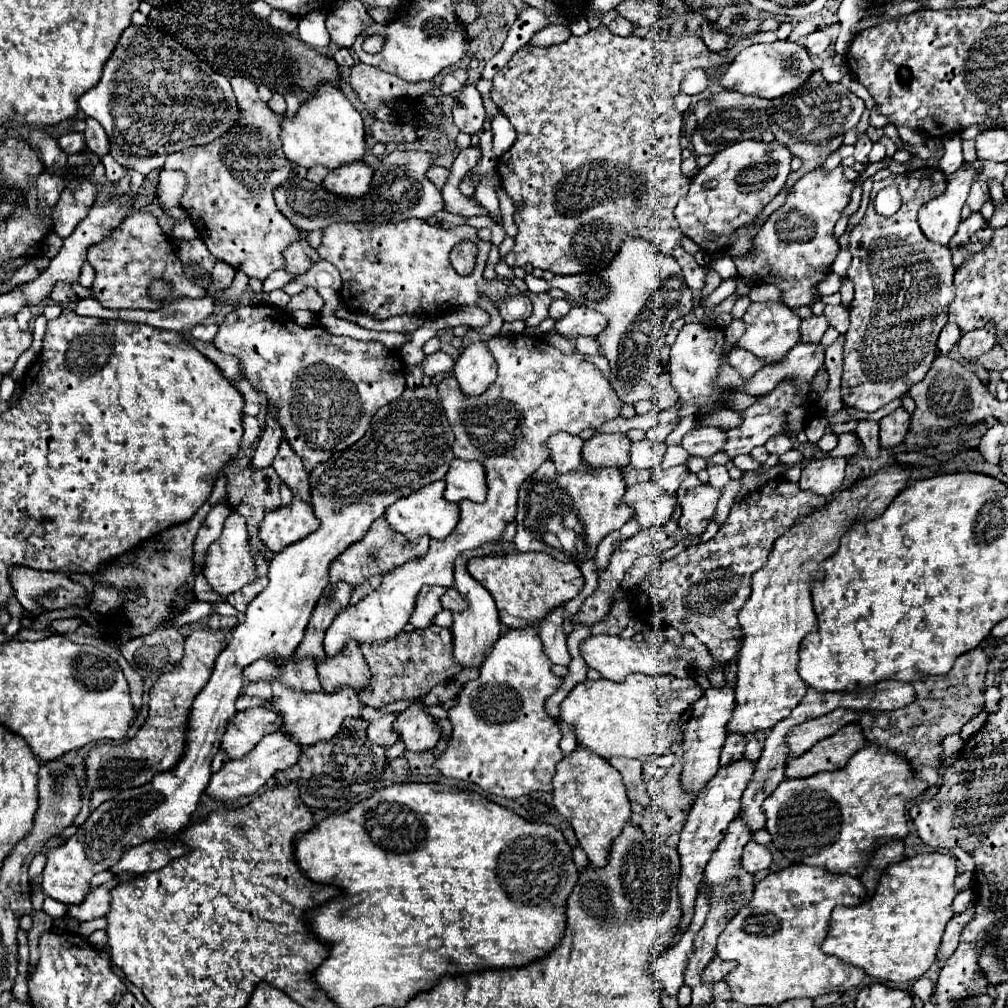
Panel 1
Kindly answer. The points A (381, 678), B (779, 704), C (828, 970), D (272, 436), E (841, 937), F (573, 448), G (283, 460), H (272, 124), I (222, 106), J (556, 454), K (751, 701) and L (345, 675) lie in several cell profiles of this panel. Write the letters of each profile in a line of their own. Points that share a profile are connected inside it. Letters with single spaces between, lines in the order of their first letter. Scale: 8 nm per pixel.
A
B K
C
D
E
F J
G
H
I
L

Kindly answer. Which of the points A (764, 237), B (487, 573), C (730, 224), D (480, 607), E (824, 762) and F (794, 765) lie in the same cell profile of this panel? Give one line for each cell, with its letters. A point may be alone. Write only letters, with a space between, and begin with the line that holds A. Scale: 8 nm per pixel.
A
B
C
D
E F

